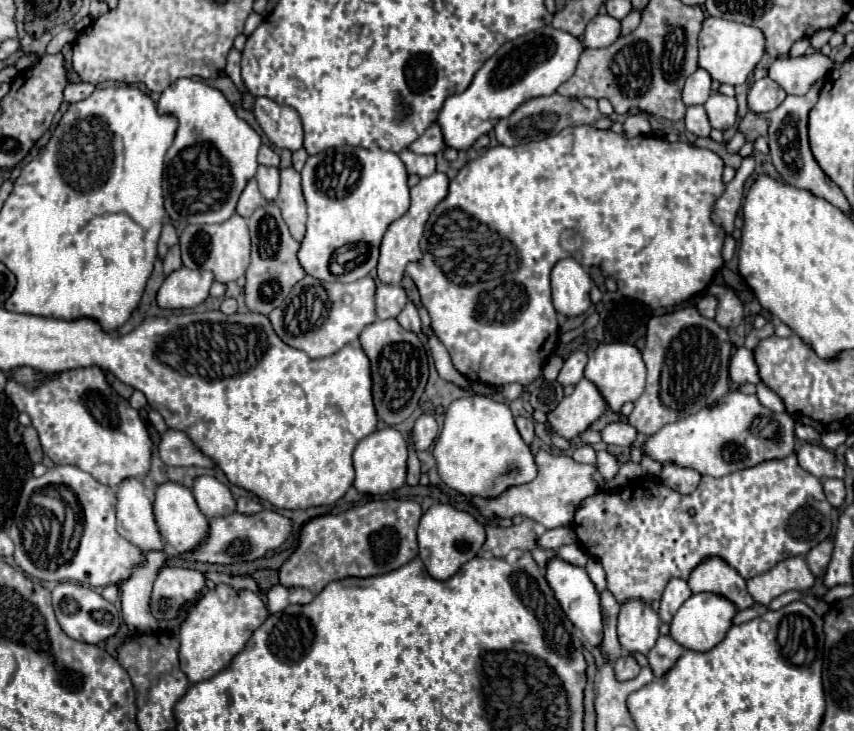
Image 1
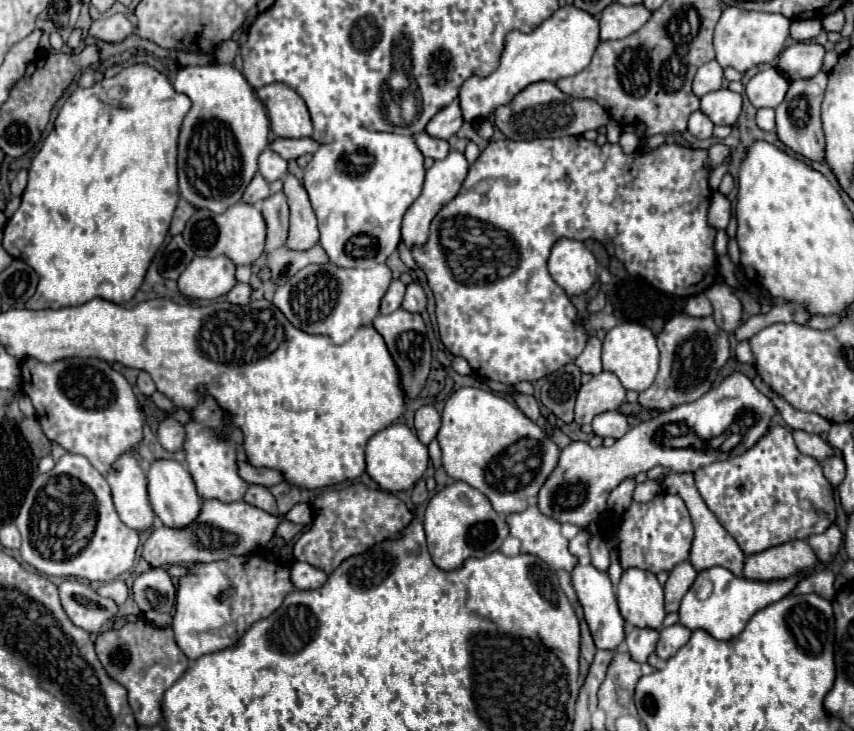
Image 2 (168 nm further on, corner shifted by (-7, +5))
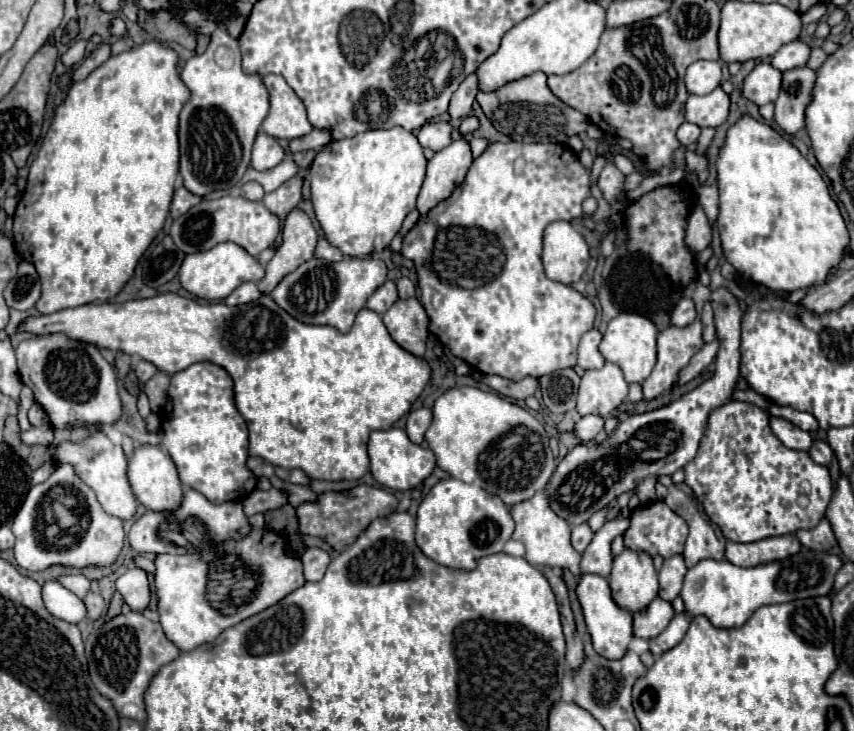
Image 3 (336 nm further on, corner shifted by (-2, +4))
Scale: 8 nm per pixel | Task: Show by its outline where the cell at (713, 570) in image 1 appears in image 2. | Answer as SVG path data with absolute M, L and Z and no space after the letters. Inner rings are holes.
M671 473L663 477L663 489L667 493L679 493L679 497L685 501L689 515L693 519L695 525L695 539L691 545L691 555L689 555L689 563L697 569L711 569L711 567L725 567L731 573L735 573L735 577L743 577L743 551L739 549L737 541L721 527L721 523L717 521L717 517L709 511L709 507L705 505L701 493L695 487L695 475L693 473Z

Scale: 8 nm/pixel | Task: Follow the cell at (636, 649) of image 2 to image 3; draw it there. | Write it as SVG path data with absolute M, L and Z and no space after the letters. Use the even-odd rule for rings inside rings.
M654 598L650 606L634 614L634 636L654 638L658 636L674 616L674 608L670 602L662 598Z

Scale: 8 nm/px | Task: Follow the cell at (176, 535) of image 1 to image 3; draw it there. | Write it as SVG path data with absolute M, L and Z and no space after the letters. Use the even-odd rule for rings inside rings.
M142 444L134 448L134 454L128 460L128 480L134 496L148 510L172 510L182 502L182 484L176 472L172 458L162 452L158 446Z

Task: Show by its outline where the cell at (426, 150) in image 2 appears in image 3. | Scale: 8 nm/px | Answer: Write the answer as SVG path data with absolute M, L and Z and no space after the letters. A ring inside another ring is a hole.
M434 120L422 126L416 132L416 138L422 144L422 148L430 148L438 152L452 142L452 132L454 132L454 126L450 120Z

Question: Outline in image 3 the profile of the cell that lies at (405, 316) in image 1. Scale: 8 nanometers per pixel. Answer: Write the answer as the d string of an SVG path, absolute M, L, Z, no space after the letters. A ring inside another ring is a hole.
M402 276L396 284L398 284L398 294L400 294L400 298L410 298L410 296L414 296L416 286L410 282L410 278Z

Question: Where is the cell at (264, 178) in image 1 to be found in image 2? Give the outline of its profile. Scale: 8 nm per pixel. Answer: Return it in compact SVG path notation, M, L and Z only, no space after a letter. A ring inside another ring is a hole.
M265 149L261 153L261 157L259 157L259 173L267 181L285 179L285 175L287 175L287 161L283 157L279 157L275 151Z

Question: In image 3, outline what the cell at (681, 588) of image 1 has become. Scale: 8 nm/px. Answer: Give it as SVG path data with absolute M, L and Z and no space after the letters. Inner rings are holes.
M676 554L672 558L666 558L660 568L660 596L664 600L674 600L680 594L682 580L686 576L686 564L682 554Z

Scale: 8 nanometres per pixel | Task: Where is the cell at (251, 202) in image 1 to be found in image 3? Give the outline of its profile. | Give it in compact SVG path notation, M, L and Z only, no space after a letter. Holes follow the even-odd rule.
M246 182L240 188L240 196L248 198L248 200L262 200L264 198L264 188L258 182Z

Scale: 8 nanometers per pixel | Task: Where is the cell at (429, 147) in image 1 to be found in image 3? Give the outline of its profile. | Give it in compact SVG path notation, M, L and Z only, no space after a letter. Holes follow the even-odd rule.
M474 72L474 74L468 74L464 78L464 82L460 84L460 88L454 92L454 96L450 100L448 112L450 112L452 120L458 120L458 118L464 118L464 116L470 114L476 92L478 92L478 76Z

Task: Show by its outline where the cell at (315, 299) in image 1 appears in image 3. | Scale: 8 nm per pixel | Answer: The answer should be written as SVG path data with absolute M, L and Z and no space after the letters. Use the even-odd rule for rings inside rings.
M312 258L298 270L284 276L284 280L272 290L272 300L306 324L328 324L340 332L348 332L356 314L364 308L368 296L386 282L386 264L376 258L346 258L340 262L328 262Z

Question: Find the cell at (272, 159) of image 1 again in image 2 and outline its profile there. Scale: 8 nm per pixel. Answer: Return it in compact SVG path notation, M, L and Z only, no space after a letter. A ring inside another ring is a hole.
M309 137L307 139L275 139L269 147L289 161L289 159L297 159L303 153L315 153L319 149L319 143Z

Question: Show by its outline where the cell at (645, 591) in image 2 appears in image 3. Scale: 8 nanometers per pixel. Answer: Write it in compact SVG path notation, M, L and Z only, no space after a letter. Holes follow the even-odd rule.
M624 548L614 556L608 582L616 604L632 612L646 608L658 596L658 574L652 556L646 552Z

